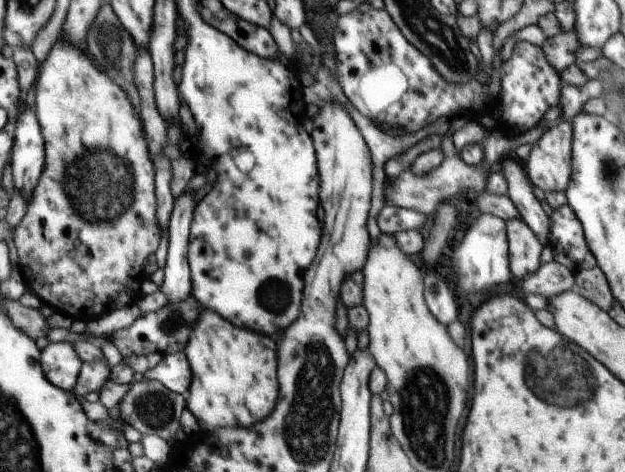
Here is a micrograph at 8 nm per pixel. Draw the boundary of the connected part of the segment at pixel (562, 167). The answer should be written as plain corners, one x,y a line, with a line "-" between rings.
561,120
532,144
526,172
533,185
550,193
564,193
568,189
572,173
572,138
572,123

